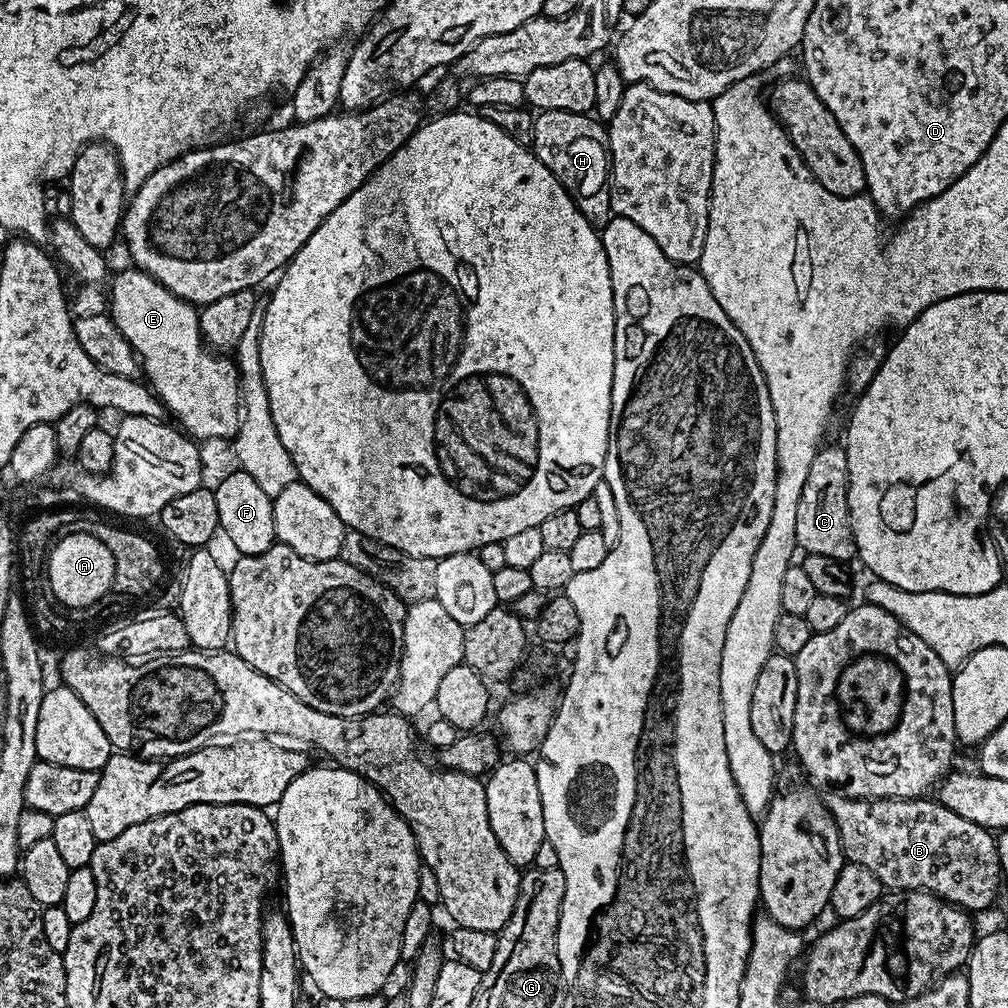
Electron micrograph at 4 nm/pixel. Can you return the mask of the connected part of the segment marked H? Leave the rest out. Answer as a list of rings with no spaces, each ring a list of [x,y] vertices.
[[[550,110],[549,112],[540,112],[535,117],[533,128],[535,130],[534,138],[532,139],[532,148],[536,153],[536,156],[541,162],[548,167],[554,174],[554,178],[558,178],[558,182],[569,194],[572,195],[572,200],[578,206],[578,210],[583,216],[591,222],[593,228],[602,230],[608,224],[608,221],[612,219],[614,213],[610,206],[610,190],[608,189],[608,182],[610,179],[610,157],[608,155],[608,134],[605,125],[601,121],[593,118],[591,115],[582,112],[567,112],[566,110]]]

